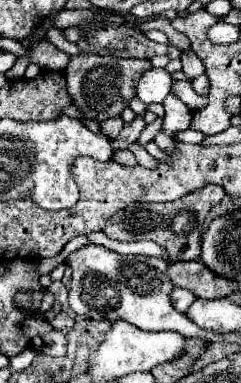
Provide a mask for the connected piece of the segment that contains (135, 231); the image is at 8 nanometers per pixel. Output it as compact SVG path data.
M211 184L201 190L195 190L179 200L155 204L155 202L133 202L127 208L119 210L111 216L103 228L105 236L119 242L137 242L137 240L151 240L157 242L171 262L179 260L197 260L201 254L201 230L207 212L225 196L223 186Z

